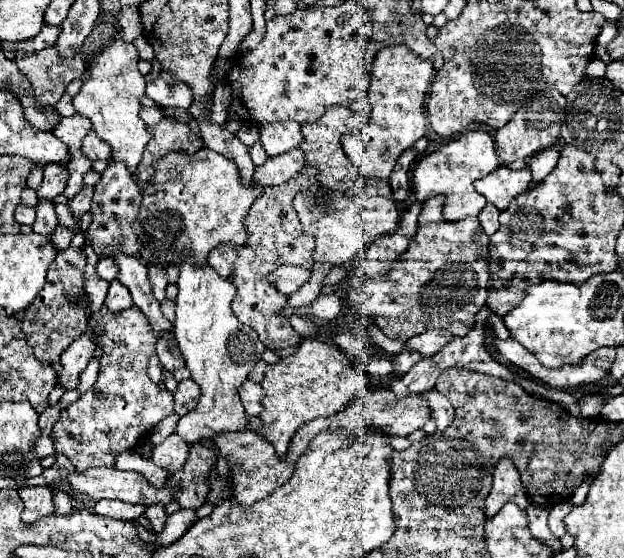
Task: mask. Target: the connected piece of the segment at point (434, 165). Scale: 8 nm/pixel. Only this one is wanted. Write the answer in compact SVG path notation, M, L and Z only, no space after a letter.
M473 129L461 133L457 139L447 141L443 147L419 157L417 167L413 171L413 187L419 203L425 199L443 193L445 195L445 207L443 217L445 219L465 219L465 217L477 217L481 209L485 207L485 197L481 197L473 189L473 181L491 175L499 169L499 157L495 153L493 137L483 129Z

